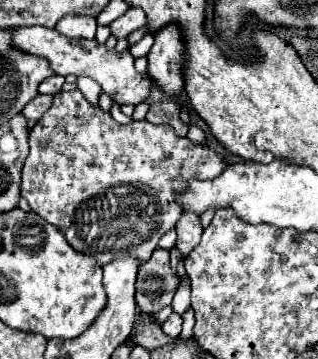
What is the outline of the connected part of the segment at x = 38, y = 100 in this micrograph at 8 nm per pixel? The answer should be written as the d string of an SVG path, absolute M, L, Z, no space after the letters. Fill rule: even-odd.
M37 95L31 103L27 103L27 105L23 107L21 115L23 115L25 119L29 119L29 121L39 121L39 119L43 117L43 113L49 109L51 99L53 99L51 95Z

